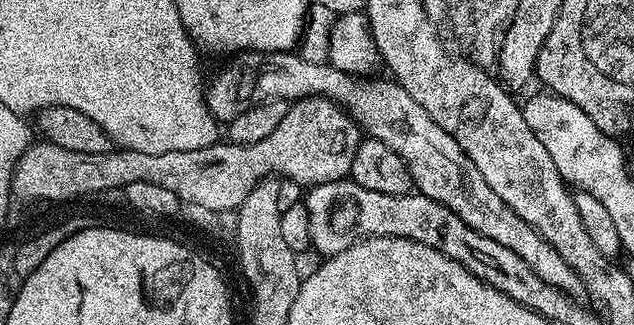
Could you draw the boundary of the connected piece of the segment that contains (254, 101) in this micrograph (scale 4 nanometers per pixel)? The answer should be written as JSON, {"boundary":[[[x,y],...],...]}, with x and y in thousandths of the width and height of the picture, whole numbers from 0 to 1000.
{"boundary":[[[386,154],[363,169],[353,191],[358,194],[347,209],[345,228],[334,234],[333,255],[326,265],[328,329],[325,326],[325,335],[341,378],[366,375],[394,326],[407,326],[410,314],[429,302],[448,308],[519,302],[524,314],[533,314],[584,422],[601,431],[601,443],[614,443],[614,455],[620,455],[626,480],[639,492],[653,582],[659,594],[669,597],[672,609],[689,615],[697,634],[708,640],[729,683],[740,689],[740,702],[759,714],[759,726],[771,726],[771,738],[784,738],[784,751],[797,751],[803,775],[815,775],[815,788],[822,788],[822,800],[828,800],[828,812],[834,812],[834,825],[847,837],[847,849],[853,849],[860,874],[869,874],[872,886],[891,898],[909,923],[921,914],[920,865],[913,858],[904,825],[897,825],[897,812],[891,812],[891,800],[885,800],[885,782],[879,775],[879,763],[872,763],[866,738],[860,738],[836,689],[822,677],[822,665],[815,665],[815,652],[809,652],[809,640],[803,640],[803,628],[797,628],[797,615],[790,615],[790,603],[784,603],[784,591],[778,591],[778,578],[765,566],[765,542],[752,529],[746,492],[733,480],[721,431],[715,431],[715,418],[708,418],[708,406],[702,406],[702,394],[696,394],[696,382],[689,382],[689,369],[683,369],[683,357],[677,357],[677,345],[670,345],[670,332],[664,332],[664,320],[658,320],[658,308],[651,308],[651,295],[645,295],[645,283],[639,283],[639,271],[628,252],[612,246],[609,237],[577,252],[582,249],[577,237],[546,228],[517,188],[491,197],[478,182],[472,160],[457,154],[438,154],[429,166],[416,166],[407,154]]]}

